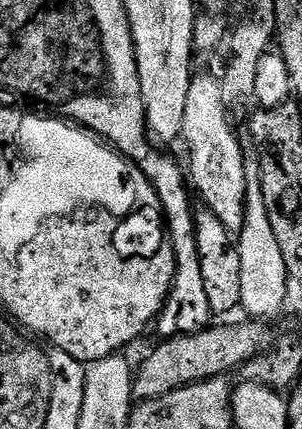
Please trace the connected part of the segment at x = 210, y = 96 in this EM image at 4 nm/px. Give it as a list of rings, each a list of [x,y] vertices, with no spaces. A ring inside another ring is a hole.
[[[194,75],[187,90],[187,110],[183,110],[181,136],[189,143],[191,184],[205,199],[204,207],[213,212],[230,234],[240,233],[245,221],[245,157],[235,133],[229,129],[227,109],[220,96],[221,81],[216,75]]]

